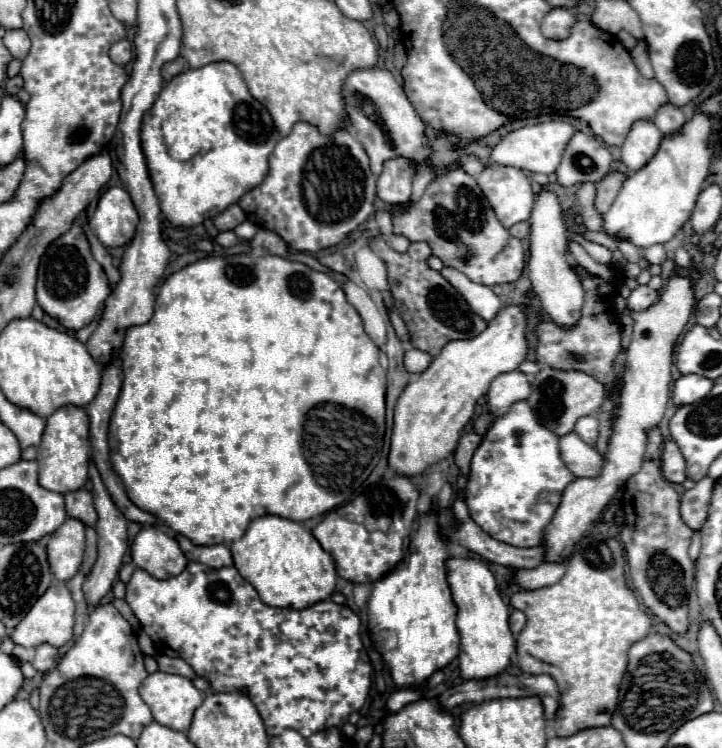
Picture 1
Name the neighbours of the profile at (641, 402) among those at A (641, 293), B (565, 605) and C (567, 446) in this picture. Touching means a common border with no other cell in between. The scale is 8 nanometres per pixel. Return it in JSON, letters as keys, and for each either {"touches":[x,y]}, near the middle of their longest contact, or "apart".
{"A":{"touches":[648,308]},"B":{"touches":[575,545]},"C":{"touches":[595,475]}}

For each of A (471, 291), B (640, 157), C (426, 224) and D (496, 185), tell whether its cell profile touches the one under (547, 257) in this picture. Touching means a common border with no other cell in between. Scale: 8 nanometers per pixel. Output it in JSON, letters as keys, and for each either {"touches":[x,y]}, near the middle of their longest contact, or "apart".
{"A":"apart","B":"apart","C":{"touches":[526,260]},"D":{"touches":[532,206]}}

